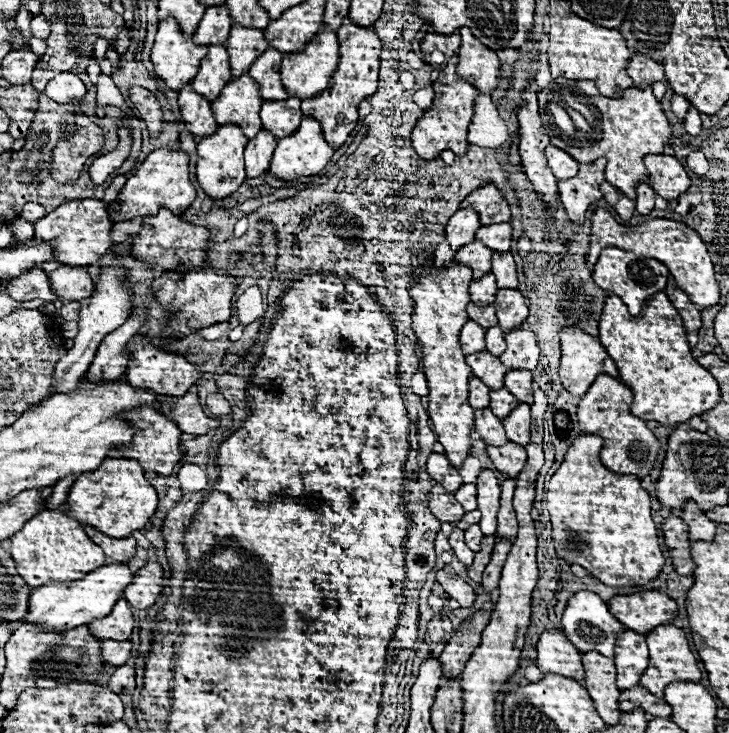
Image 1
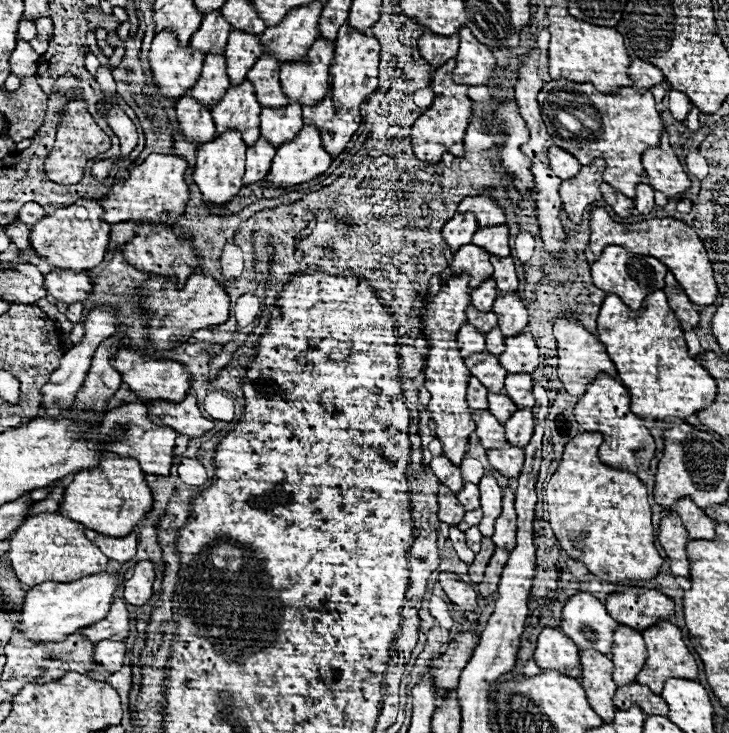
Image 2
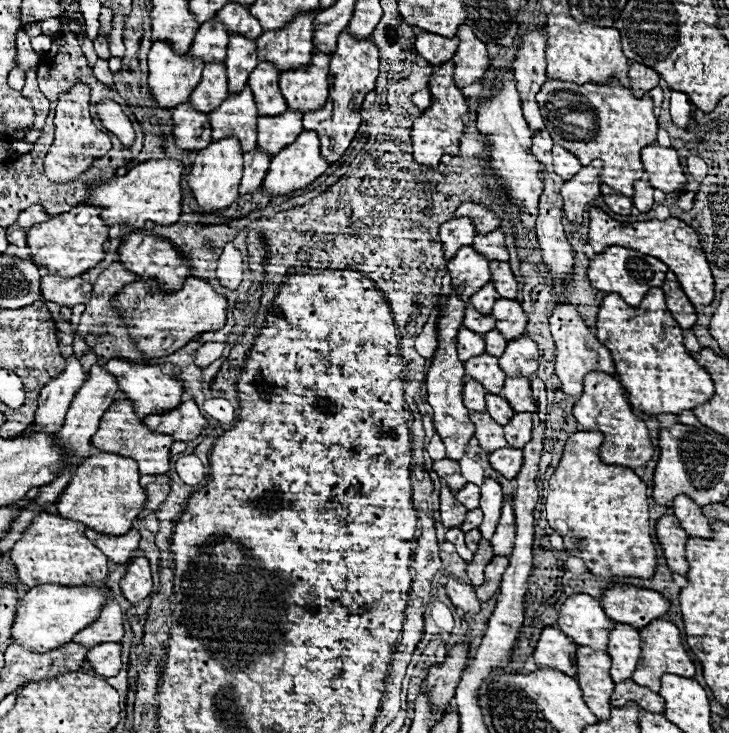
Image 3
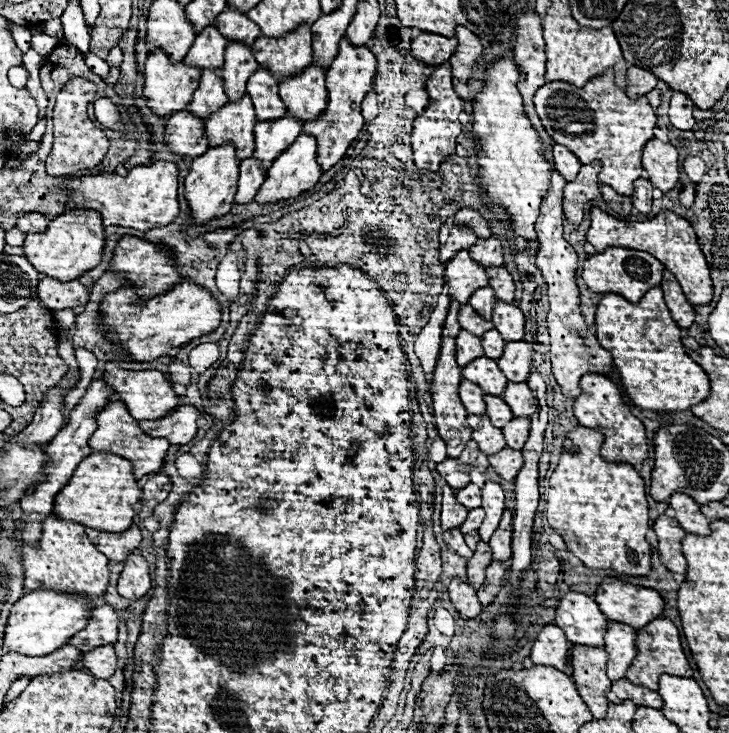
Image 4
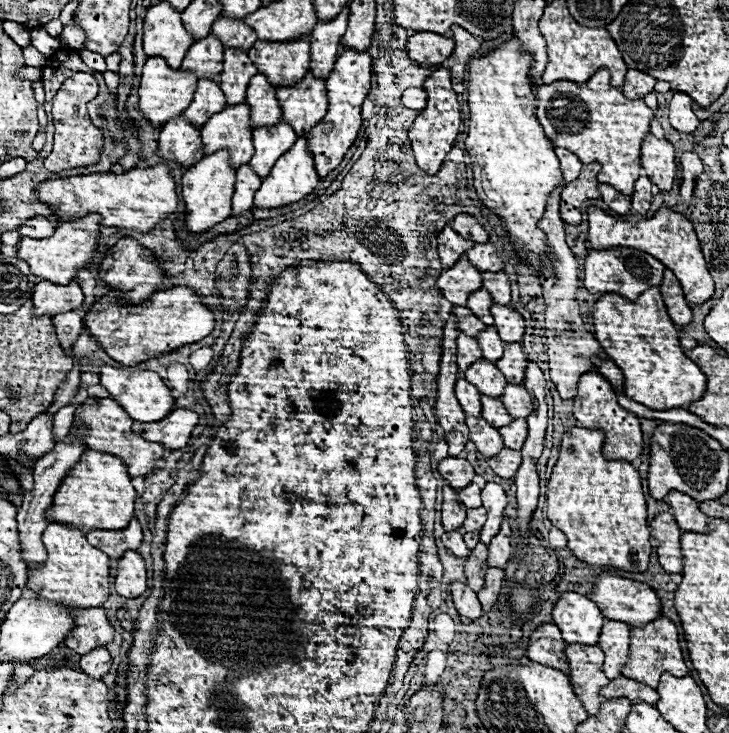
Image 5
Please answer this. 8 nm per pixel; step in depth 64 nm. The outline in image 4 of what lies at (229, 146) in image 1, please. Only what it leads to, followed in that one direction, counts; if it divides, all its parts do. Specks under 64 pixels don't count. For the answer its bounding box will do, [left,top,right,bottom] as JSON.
[184,144,238,226]

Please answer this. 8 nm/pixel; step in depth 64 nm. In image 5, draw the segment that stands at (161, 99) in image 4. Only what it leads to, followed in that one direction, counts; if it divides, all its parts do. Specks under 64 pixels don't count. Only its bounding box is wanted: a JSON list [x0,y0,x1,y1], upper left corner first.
[138,56,198,128]

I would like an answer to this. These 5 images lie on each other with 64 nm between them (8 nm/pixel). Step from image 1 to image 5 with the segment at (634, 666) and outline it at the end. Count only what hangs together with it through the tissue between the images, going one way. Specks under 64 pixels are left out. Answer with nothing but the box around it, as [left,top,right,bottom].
[600,620,630,680]

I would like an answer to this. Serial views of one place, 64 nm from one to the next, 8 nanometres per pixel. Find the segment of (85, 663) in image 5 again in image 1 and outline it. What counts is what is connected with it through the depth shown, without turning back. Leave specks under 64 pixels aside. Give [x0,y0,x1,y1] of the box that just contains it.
[102,640,132,666]

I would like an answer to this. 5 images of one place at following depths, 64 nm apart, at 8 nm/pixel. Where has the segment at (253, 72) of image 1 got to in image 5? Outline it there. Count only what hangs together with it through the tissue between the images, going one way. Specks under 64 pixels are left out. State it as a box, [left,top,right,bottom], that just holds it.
[246,74,282,128]

